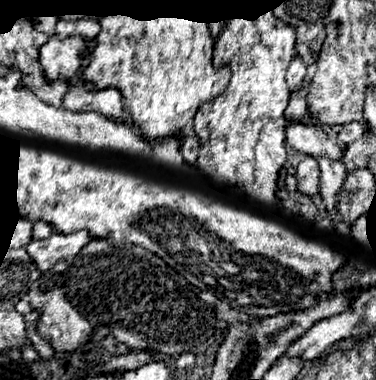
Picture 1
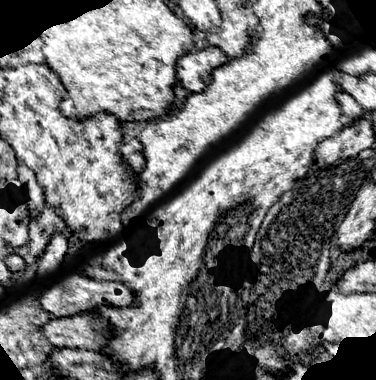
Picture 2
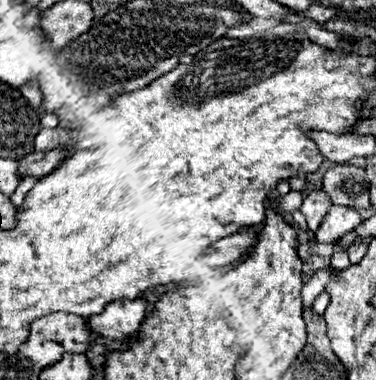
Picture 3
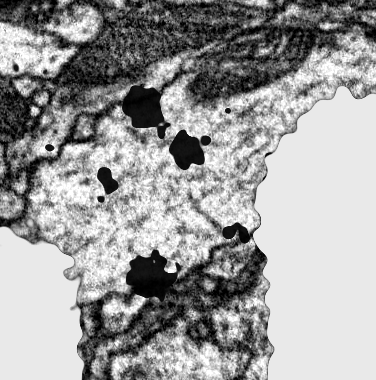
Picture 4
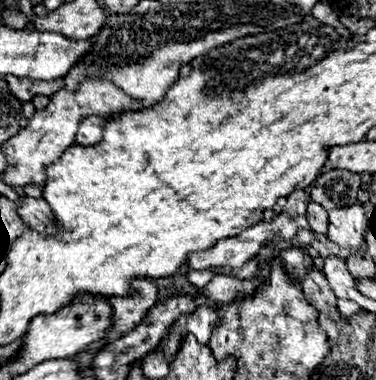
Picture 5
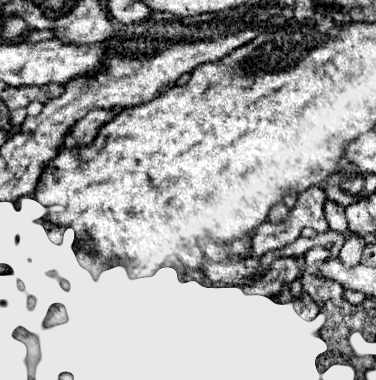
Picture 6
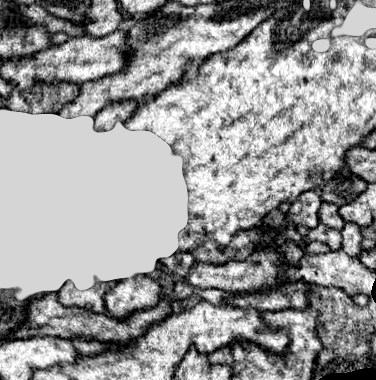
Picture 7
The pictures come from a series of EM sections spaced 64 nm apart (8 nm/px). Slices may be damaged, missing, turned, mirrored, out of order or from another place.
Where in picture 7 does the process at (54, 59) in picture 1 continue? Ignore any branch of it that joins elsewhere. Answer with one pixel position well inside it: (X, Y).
(15, 360)

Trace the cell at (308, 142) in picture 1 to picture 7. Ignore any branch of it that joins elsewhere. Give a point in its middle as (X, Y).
(359, 213)

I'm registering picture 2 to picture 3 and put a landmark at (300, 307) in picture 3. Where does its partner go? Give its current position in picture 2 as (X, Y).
(32, 172)

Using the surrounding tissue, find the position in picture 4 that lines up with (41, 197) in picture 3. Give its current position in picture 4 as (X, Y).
(37, 179)

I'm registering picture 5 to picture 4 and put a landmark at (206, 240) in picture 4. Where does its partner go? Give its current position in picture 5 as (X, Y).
(208, 231)

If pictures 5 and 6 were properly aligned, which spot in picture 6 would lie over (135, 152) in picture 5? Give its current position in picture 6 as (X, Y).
(124, 147)

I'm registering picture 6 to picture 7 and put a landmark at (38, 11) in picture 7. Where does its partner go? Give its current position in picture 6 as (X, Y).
(23, 8)

